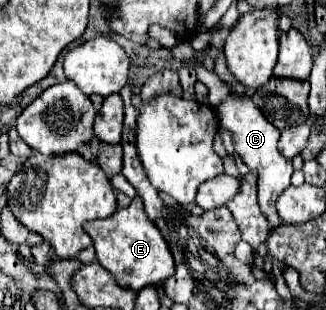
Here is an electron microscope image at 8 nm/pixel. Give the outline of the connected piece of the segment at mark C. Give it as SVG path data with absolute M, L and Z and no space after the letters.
M221 57L215 59L215 73L227 81L229 85L233 85L233 91L231 95L217 107L217 117L219 117L219 123L221 127L229 129L233 133L233 139L235 139L235 151L241 155L241 159L245 161L245 165L249 169L257 169L259 173L259 207L261 207L261 213L265 215L265 219L269 221L269 227L271 229L277 229L281 227L281 217L277 215L277 209L275 209L275 199L289 187L291 183L291 173L293 173L293 167L291 167L291 161L285 159L279 149L277 149L277 141L279 141L279 131L263 117L263 113L253 105L251 101L251 95L245 91L245 87L241 87L235 77L227 71L227 63Z

